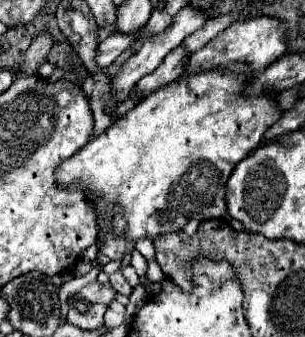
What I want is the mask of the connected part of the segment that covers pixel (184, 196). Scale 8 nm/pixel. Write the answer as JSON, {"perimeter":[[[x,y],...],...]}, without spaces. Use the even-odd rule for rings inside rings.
{"perimeter":[[[209,71],[209,75],[189,75],[189,79],[173,81],[171,85],[165,85],[153,95],[141,99],[135,109],[117,119],[105,133],[91,139],[55,169],[55,181],[59,187],[79,185],[85,189],[85,195],[93,205],[105,205],[109,209],[111,225],[99,239],[99,251],[103,255],[113,261],[121,261],[123,255],[133,249],[131,245],[135,245],[141,237],[153,241],[159,235],[181,231],[189,217],[205,221],[225,215],[225,187],[233,167],[261,145],[263,133],[277,121],[277,117],[281,117],[273,97],[243,99],[241,87],[245,87],[245,83],[245,79],[229,75],[229,71]],[[117,209],[123,211],[127,221],[123,235],[115,235],[113,231],[113,217]]]}

